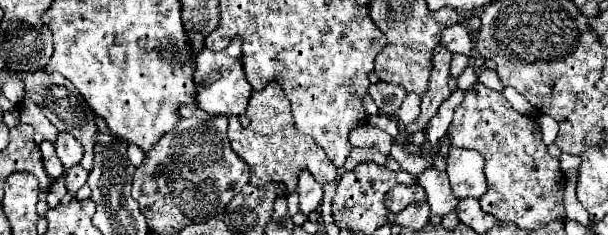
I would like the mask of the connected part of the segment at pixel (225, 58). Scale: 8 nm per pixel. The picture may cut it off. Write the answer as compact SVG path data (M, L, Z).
M239 36L231 40L231 44L221 52L203 50L195 60L195 72L193 72L195 88L197 88L197 106L205 110L207 114L227 114L237 116L242 126L249 125L249 119L245 116L245 108L249 104L249 96L253 92L251 84L245 78L243 64L241 64L241 40Z

